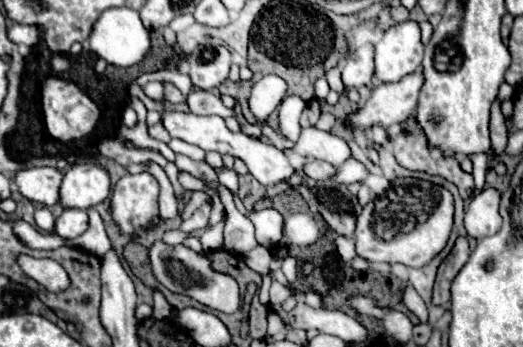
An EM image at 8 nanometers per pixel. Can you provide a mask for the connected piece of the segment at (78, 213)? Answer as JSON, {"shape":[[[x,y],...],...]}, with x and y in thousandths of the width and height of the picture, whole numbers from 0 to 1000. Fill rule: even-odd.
{"shape":[[[130,599],[107,634],[107,674],[119,686],[145,686],[168,663],[168,617],[161,605]]]}

